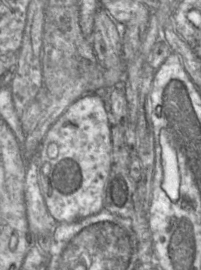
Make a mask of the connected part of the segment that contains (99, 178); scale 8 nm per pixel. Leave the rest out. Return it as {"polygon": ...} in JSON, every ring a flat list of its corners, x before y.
{"polygon":[[97,93,85,94,51,125,39,148,40,190,58,223,72,223,104,209,111,159,110,124,104,101]]}

